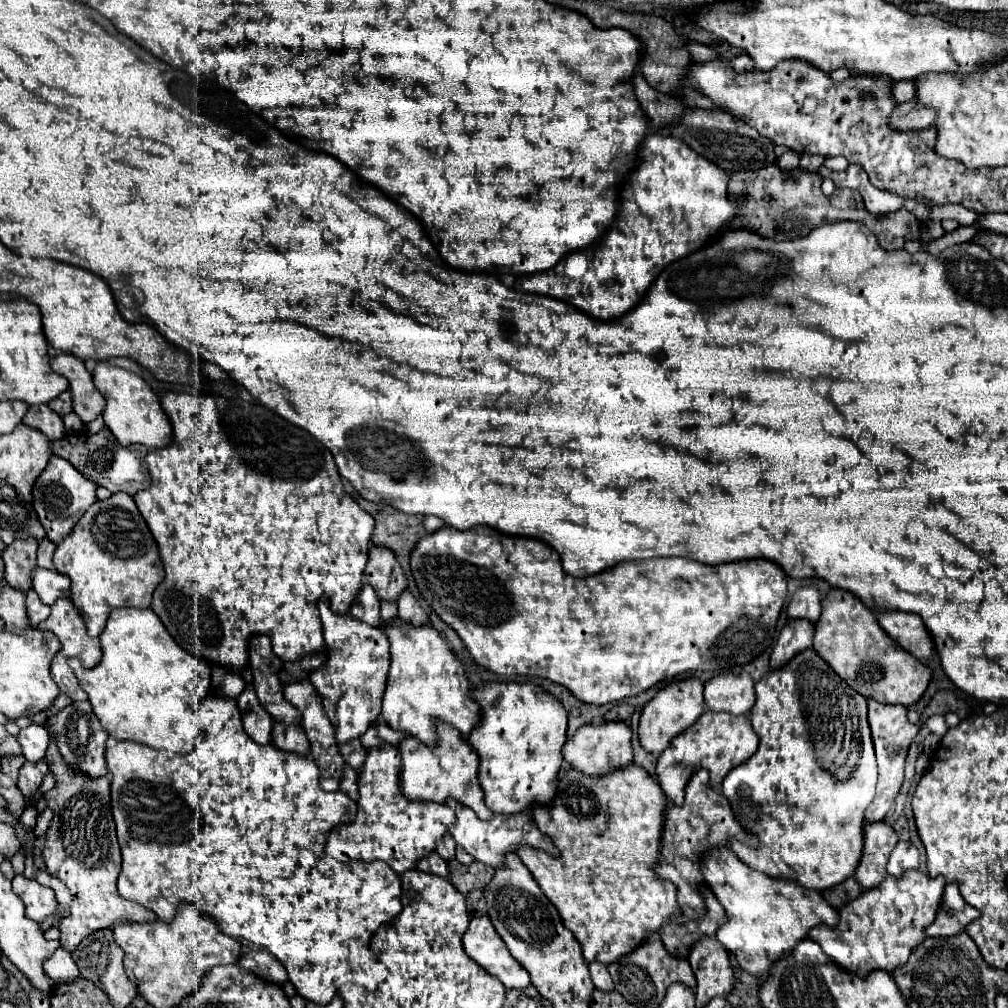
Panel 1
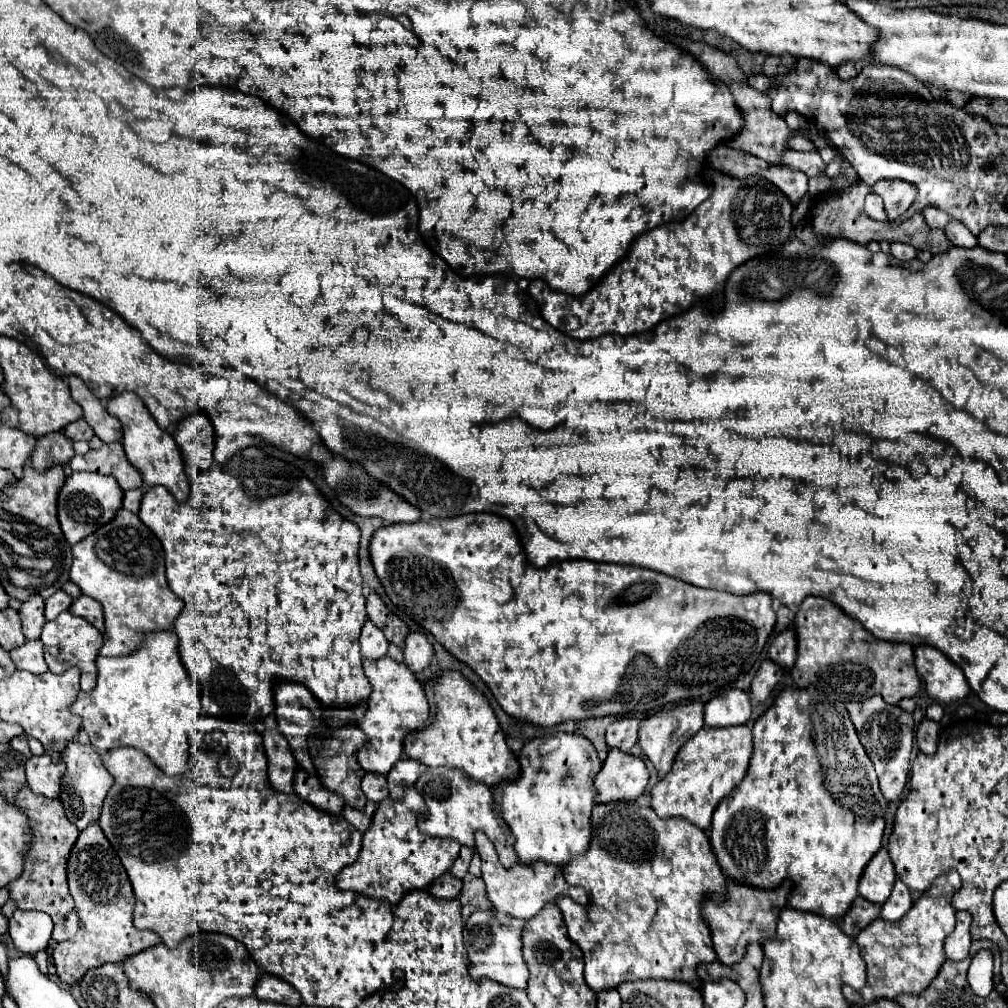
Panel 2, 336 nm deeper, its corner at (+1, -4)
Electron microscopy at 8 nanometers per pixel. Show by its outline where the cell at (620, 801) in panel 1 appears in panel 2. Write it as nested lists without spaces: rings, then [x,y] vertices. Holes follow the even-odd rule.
[[[615,801],[613,805],[597,803],[591,815],[591,829],[589,849],[563,867],[565,881],[581,885],[589,895],[589,905],[581,905],[571,897],[555,901],[563,913],[569,937],[585,953],[587,985],[593,991],[601,991],[635,979],[675,979],[701,989],[695,965],[715,961],[717,955],[699,907],[705,893],[713,893],[715,899],[725,893],[725,879],[715,853],[711,853],[707,835],[683,817],[661,819],[651,807],[641,807],[637,801]]]

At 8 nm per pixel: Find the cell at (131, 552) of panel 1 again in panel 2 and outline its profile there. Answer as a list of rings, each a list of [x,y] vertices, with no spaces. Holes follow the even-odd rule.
[[[119,509],[113,521],[73,545],[71,553],[71,581],[103,605],[105,633],[99,655],[127,655],[139,647],[143,633],[173,627],[183,601],[167,585],[159,539],[135,513]]]

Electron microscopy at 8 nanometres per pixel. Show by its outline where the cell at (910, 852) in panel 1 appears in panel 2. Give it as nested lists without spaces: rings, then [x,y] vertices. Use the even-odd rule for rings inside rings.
[[[897,879],[889,899],[883,903],[881,917],[887,919],[887,921],[897,921],[897,919],[901,919],[909,911],[911,905],[913,905],[913,899],[911,899],[909,887],[905,887],[905,883]]]

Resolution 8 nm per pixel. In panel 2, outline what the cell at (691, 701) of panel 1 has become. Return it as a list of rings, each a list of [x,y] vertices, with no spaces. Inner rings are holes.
[[[687,703],[687,705],[677,705],[673,709],[663,709],[641,721],[639,745],[647,755],[647,759],[655,765],[655,769],[661,775],[665,775],[671,769],[677,751],[681,749],[681,741],[685,743],[687,739],[691,739],[701,727],[703,727],[703,703]]]

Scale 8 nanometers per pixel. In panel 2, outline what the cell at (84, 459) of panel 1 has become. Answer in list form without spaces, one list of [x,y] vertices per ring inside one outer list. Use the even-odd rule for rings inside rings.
[[[119,441],[107,443],[101,449],[89,449],[83,455],[73,455],[69,461],[73,471],[93,471],[101,475],[113,475],[123,491],[143,487],[141,473],[127,461]]]

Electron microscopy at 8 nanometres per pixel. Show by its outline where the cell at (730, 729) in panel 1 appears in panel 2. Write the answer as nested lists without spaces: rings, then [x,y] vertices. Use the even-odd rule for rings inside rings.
[[[747,725],[697,731],[677,753],[673,769],[651,789],[651,807],[659,817],[683,817],[699,829],[707,829],[719,801],[747,775],[751,753],[753,741]]]

